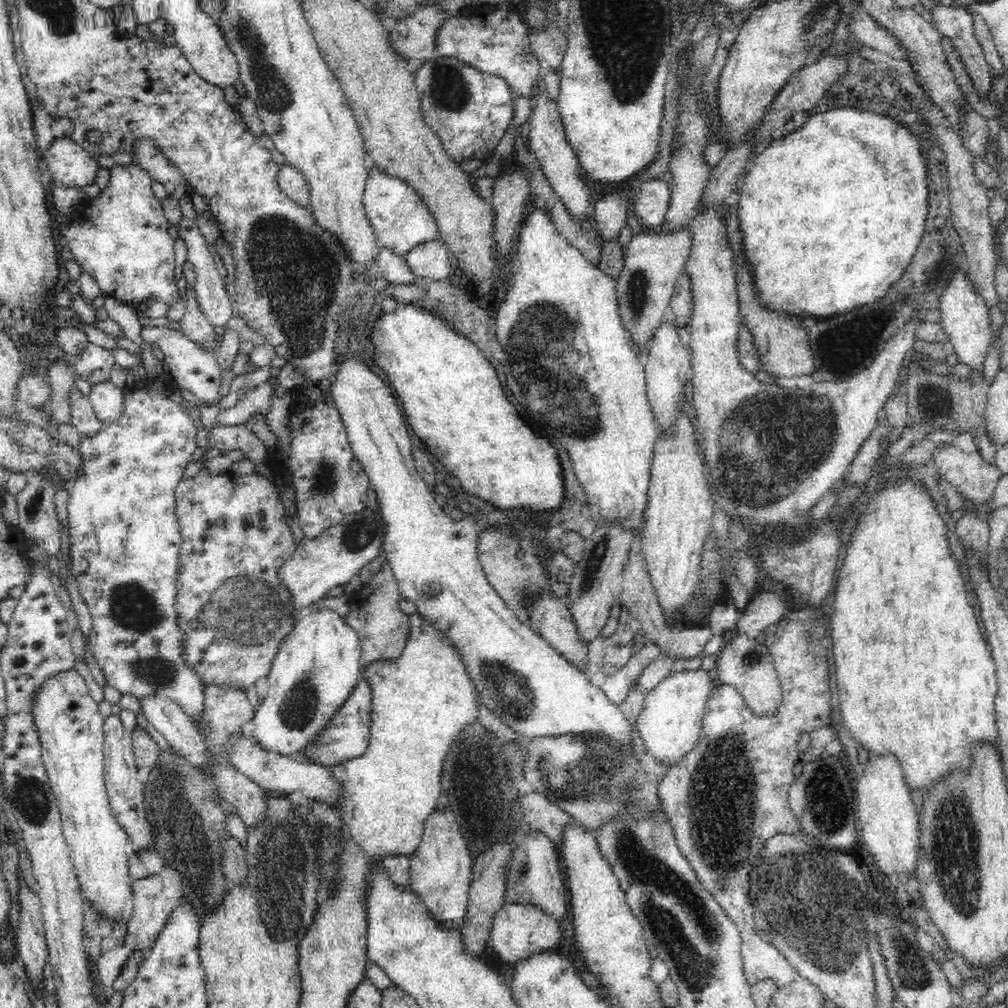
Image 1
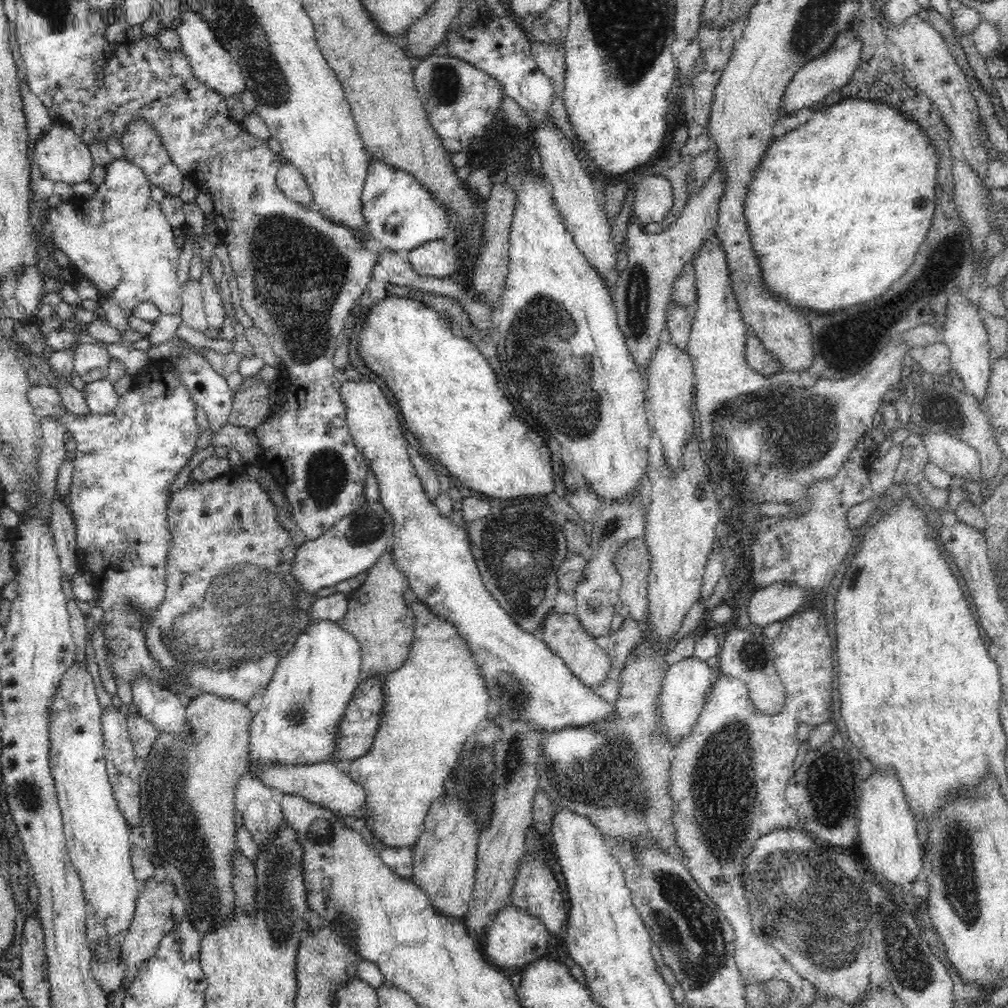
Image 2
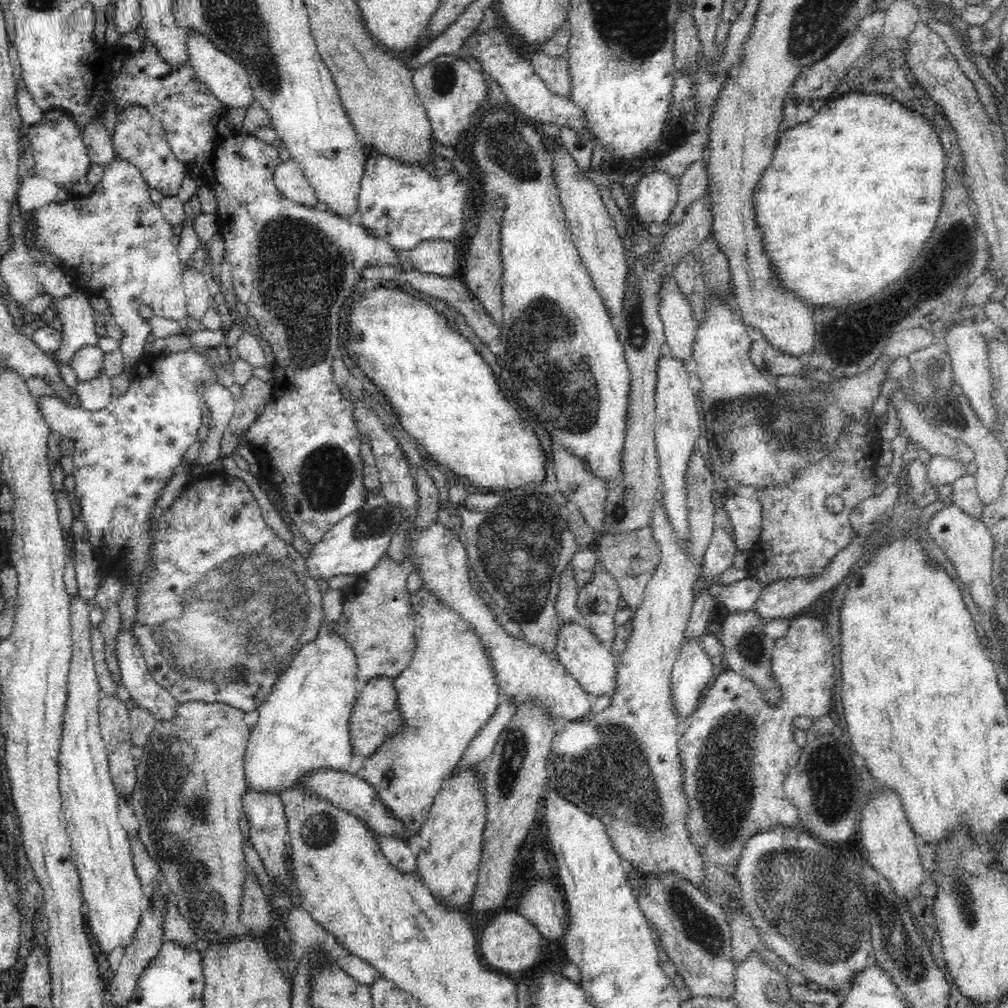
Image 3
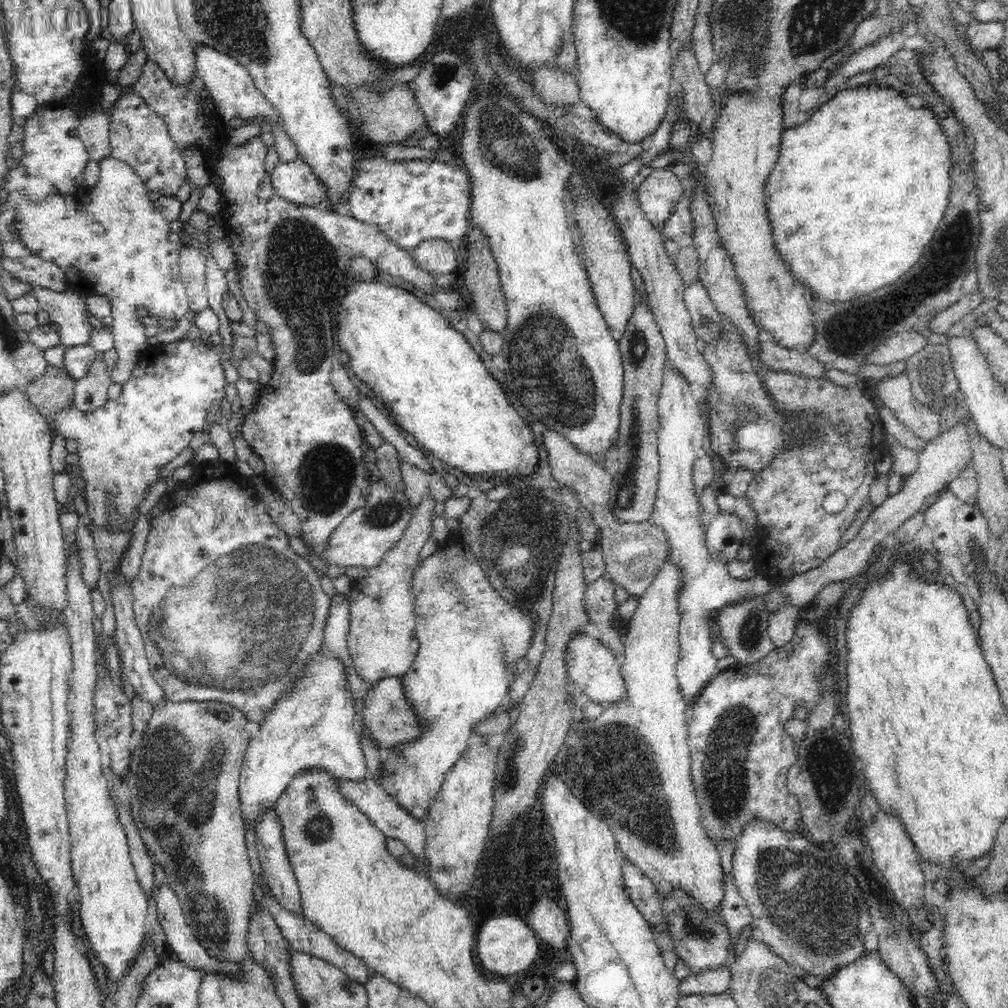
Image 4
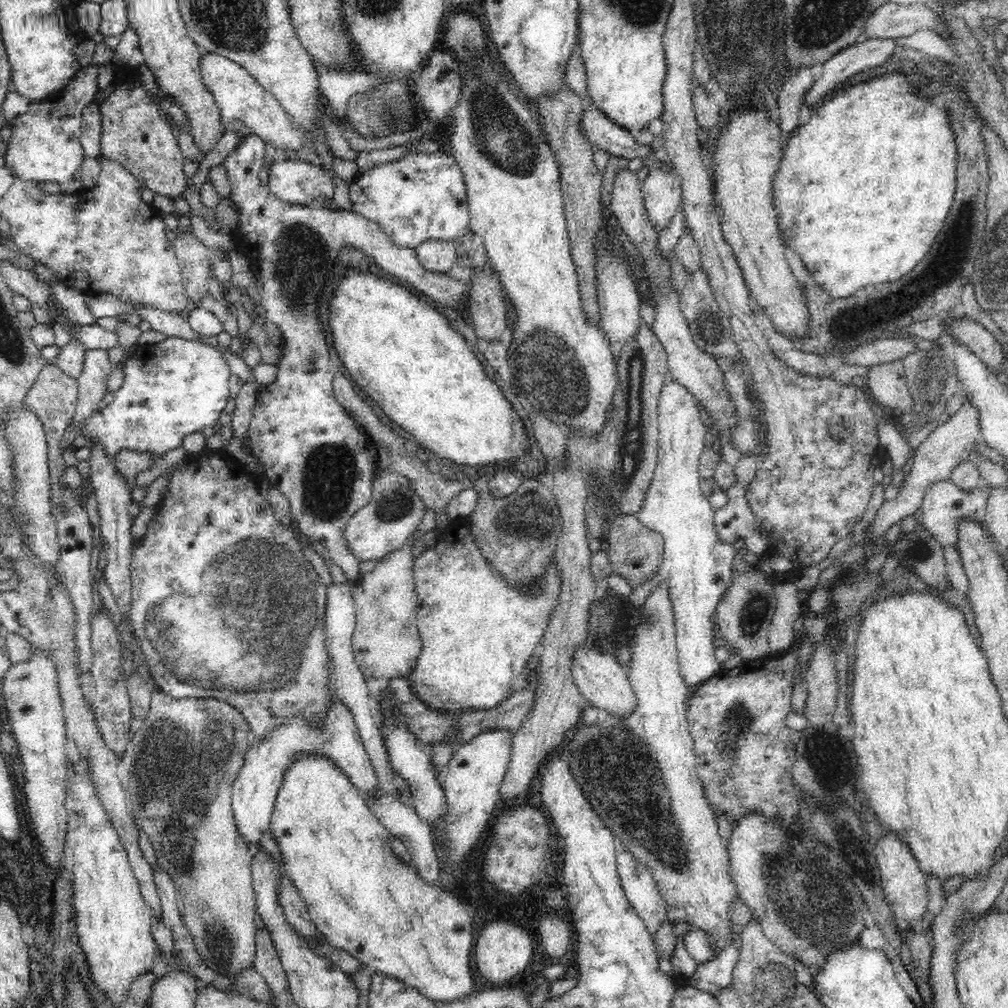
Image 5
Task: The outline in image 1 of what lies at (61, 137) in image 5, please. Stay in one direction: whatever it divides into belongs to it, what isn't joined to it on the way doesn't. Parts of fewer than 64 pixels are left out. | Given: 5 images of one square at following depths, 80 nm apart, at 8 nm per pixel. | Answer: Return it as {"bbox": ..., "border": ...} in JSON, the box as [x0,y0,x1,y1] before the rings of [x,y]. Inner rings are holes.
{"bbox":[42,137,100,189],"border":[[[71,137],[54,139],[43,152],[42,162],[54,183],[82,189],[96,183],[96,173],[100,168],[97,159],[74,143]]]}

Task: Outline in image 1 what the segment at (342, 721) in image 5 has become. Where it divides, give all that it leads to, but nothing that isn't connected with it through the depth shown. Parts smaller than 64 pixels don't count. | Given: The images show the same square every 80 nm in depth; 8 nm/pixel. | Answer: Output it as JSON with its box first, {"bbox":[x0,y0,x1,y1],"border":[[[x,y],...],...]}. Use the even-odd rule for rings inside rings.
{"bbox":[251,608,362,757],"border":[[[318,608],[318,610],[312,610],[306,615],[298,614],[294,620],[293,627],[290,632],[287,632],[286,636],[279,642],[278,652],[275,653],[274,660],[271,661],[269,674],[267,676],[270,683],[270,689],[267,696],[261,702],[260,707],[255,712],[251,721],[254,723],[254,732],[252,732],[252,739],[256,741],[258,746],[265,748],[268,752],[274,752],[281,754],[282,756],[294,757],[294,754],[299,749],[303,749],[310,742],[316,740],[316,736],[324,730],[324,725],[330,721],[330,718],[338,712],[338,708],[347,700],[355,686],[362,680],[360,676],[360,656],[361,656],[361,644],[359,636],[354,632],[353,628],[350,628],[349,624],[346,624],[344,616],[338,616],[333,610],[329,608]]]}

